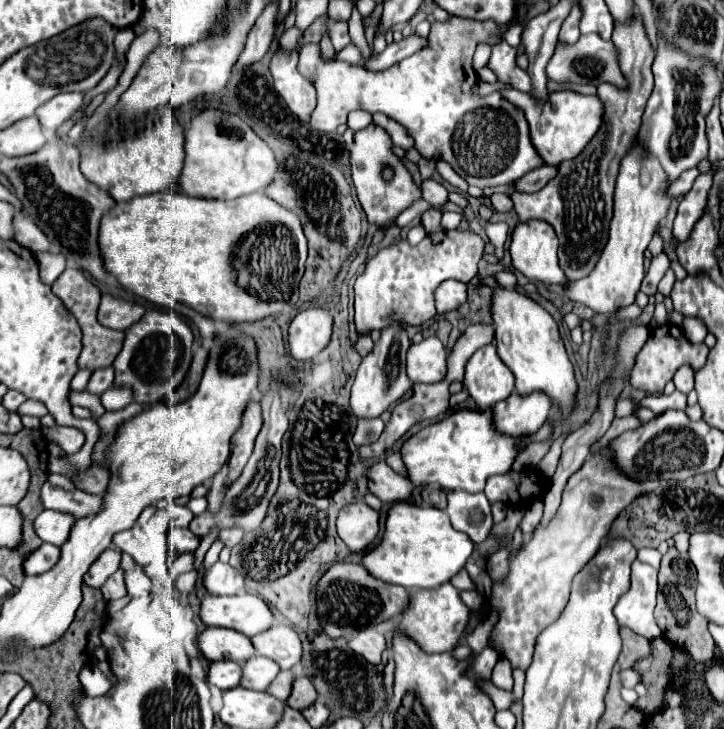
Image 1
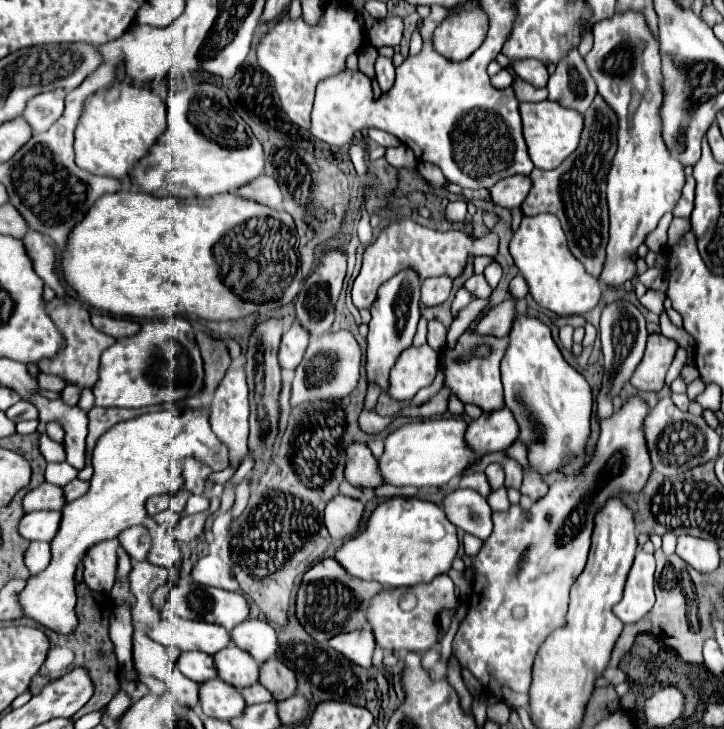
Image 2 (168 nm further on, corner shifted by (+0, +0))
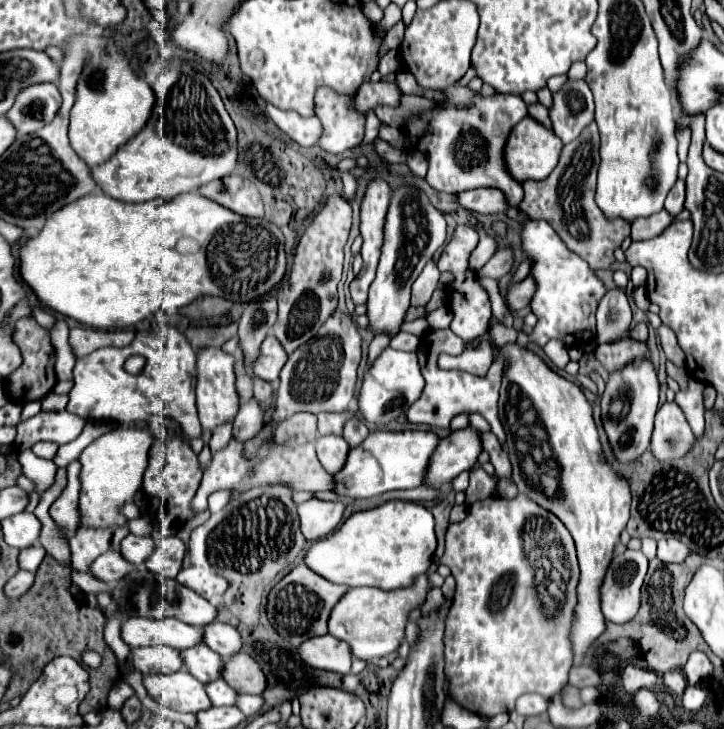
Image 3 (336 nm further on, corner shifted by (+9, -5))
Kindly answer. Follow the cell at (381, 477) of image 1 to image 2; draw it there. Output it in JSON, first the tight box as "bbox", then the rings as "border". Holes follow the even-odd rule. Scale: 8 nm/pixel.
{"bbox":[345,444,385,488],"border":[[[351,444],[347,448],[347,468],[345,478],[359,488],[377,488],[385,480],[379,476],[379,462],[371,454],[371,450],[365,444]]]}

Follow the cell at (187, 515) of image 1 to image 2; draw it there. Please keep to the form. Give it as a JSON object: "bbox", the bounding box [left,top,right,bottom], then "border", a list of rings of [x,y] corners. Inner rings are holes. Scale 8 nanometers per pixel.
{"bbox":[183,496,209,516],"border":[[[189,496],[183,514],[185,514],[185,516],[187,516],[187,514],[197,514],[197,512],[203,512],[203,510],[207,510],[207,508],[209,508],[209,502],[207,502],[205,498],[201,498],[201,496]]]}

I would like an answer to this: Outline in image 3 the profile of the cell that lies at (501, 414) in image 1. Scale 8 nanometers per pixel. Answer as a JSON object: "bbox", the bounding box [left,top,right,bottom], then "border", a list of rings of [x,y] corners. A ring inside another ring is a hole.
{"bbox":[426,429,482,489],"border":[[[474,429],[452,431],[448,437],[440,439],[438,449],[434,449],[434,457],[430,457],[430,465],[426,467],[426,487],[442,489],[442,485],[450,483],[458,473],[470,471],[482,451],[478,441],[478,433]]]}

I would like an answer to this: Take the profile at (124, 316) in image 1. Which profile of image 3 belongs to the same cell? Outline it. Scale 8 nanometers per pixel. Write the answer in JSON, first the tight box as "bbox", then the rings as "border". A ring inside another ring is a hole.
{"bbox":[70,327,134,359],"border":[[[90,327],[70,329],[70,347],[76,359],[100,349],[100,347],[126,347],[134,339],[134,331],[98,331]]]}

